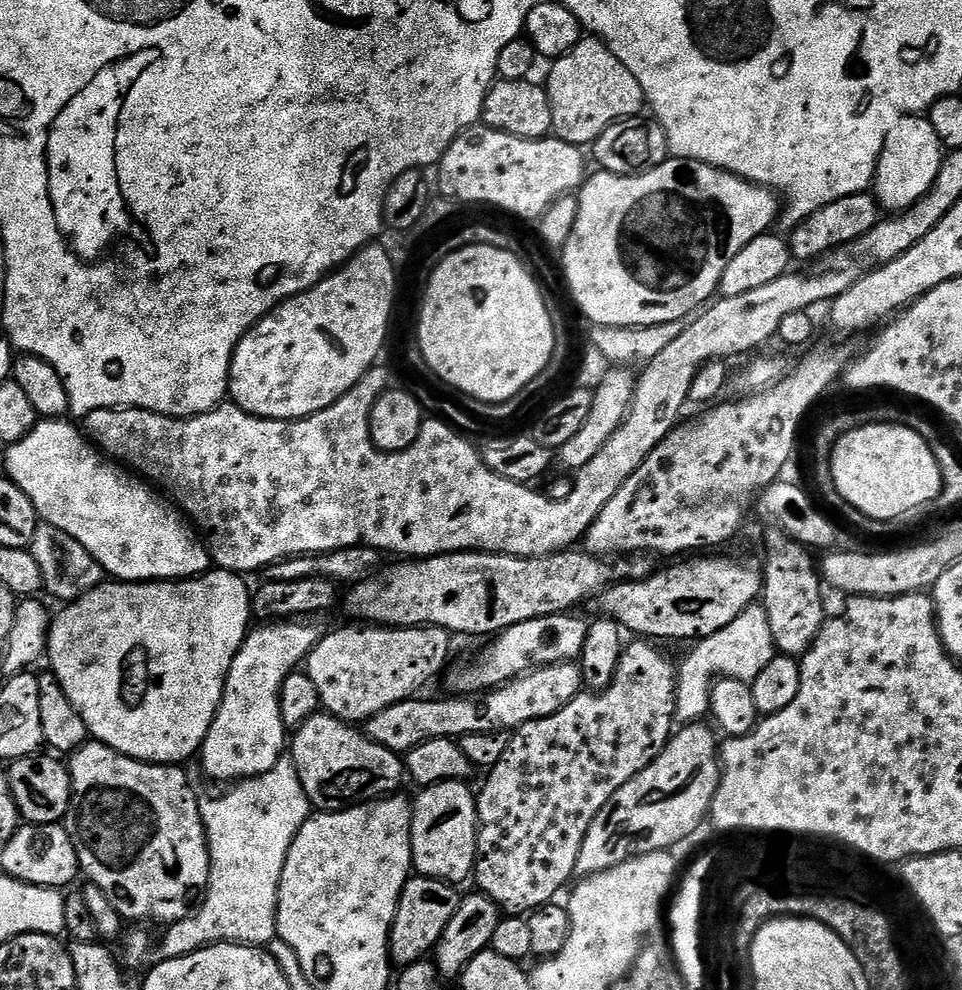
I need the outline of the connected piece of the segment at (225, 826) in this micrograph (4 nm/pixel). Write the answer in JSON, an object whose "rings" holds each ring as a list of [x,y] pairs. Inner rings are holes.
{"rings":[[[290,758],[280,759],[266,774],[233,783],[229,788],[232,789],[222,793],[217,800],[205,799],[201,803],[200,813],[204,831],[208,833],[210,854],[208,891],[191,916],[171,925],[165,931],[168,933],[158,940],[160,960],[182,958],[186,954],[194,954],[199,948],[207,948],[209,944],[267,946],[277,939],[276,907],[280,905],[280,879],[286,854],[298,830],[302,830],[310,815],[306,790],[302,790],[298,770]]]}

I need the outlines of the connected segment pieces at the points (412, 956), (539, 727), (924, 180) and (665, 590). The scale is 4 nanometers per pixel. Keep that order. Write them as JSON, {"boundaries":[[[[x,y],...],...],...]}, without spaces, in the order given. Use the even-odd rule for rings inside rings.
{"boundaries":[[[[413,875],[400,895],[398,910],[394,914],[392,934],[388,939],[388,952],[392,955],[393,965],[407,966],[421,963],[424,956],[435,949],[442,938],[446,926],[454,918],[462,896],[453,885],[444,880],[431,880],[429,876]]],[[[629,643],[625,647],[623,654],[620,655],[616,680],[605,692],[582,690],[571,702],[562,706],[562,710],[558,710],[558,714],[550,714],[550,718],[538,718],[534,722],[526,722],[522,727],[516,729],[508,745],[508,753],[487,773],[488,781],[481,786],[480,792],[478,788],[478,795],[476,796],[476,822],[478,827],[476,830],[476,866],[474,869],[475,887],[484,895],[489,896],[500,907],[501,913],[510,916],[524,916],[535,912],[537,908],[553,903],[559,897],[556,895],[563,890],[564,883],[576,876],[576,863],[578,862],[578,854],[582,850],[582,842],[586,842],[586,834],[590,830],[594,818],[598,818],[602,806],[606,806],[606,802],[610,802],[610,798],[614,794],[618,794],[618,790],[622,790],[622,786],[626,786],[626,782],[630,782],[630,778],[642,774],[642,770],[646,770],[646,766],[650,766],[650,762],[654,762],[654,758],[658,758],[658,754],[662,754],[662,750],[672,739],[674,735],[672,724],[677,723],[677,665],[671,664],[656,649],[659,647],[655,643],[636,643],[640,644]]],[[[904,116],[886,134],[880,161],[876,167],[874,195],[883,211],[899,214],[912,208],[934,186],[946,155],[931,119],[919,116]]],[[[692,558],[689,564],[680,564],[684,562],[678,562],[674,568],[668,568],[665,572],[660,570],[655,571],[652,575],[647,576],[644,580],[625,580],[623,582],[613,582],[600,593],[599,596],[595,597],[594,605],[601,617],[605,620],[613,620],[615,624],[620,625],[621,629],[625,633],[637,632],[637,637],[640,638],[651,638],[653,641],[661,642],[660,640],[692,640],[699,642],[704,637],[710,634],[718,634],[718,630],[722,630],[722,626],[730,626],[730,622],[734,622],[734,618],[738,618],[738,614],[742,614],[751,604],[757,603],[761,599],[762,589],[764,587],[764,577],[761,569],[756,568],[752,564],[747,564],[744,560],[696,560],[700,558]]]]}

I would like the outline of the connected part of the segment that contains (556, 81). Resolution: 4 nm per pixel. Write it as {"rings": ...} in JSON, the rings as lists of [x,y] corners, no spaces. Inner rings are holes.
{"rings":[[[581,38],[564,56],[551,61],[546,79],[546,91],[550,98],[550,114],[552,115],[552,132],[555,139],[565,140],[567,144],[577,146],[591,146],[595,144],[597,138],[610,126],[614,126],[619,120],[631,120],[641,115],[640,111],[645,111],[646,101],[642,86],[638,86],[638,78],[614,58],[607,46],[601,40],[595,38]]]}

